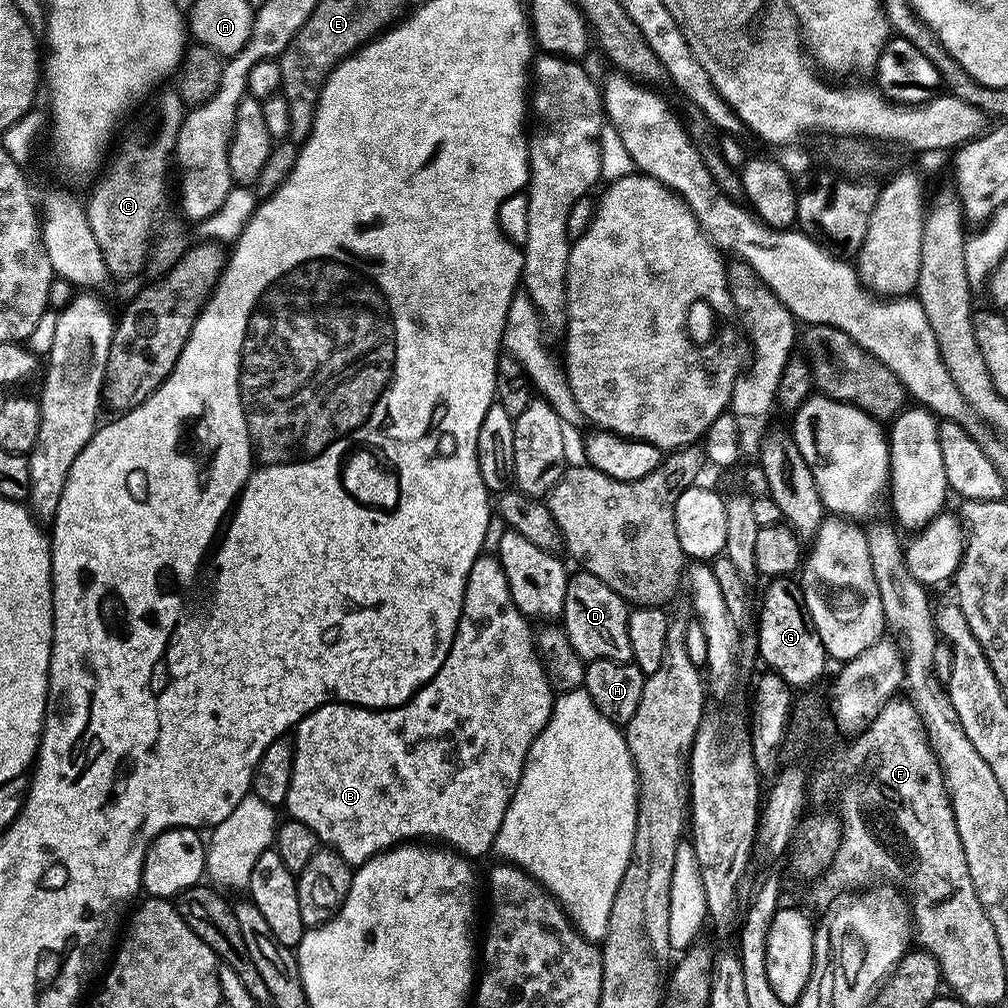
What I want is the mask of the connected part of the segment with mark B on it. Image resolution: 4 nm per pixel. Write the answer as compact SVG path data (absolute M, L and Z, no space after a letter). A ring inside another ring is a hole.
M491 554L481 556L478 562L474 562L474 570L470 570L470 582L466 586L466 602L456 641L452 647L452 656L446 658L446 666L438 670L435 678L420 689L410 703L387 710L355 708L353 704L323 704L294 729L293 776L286 803L288 816L293 821L308 826L321 845L336 852L350 866L364 864L367 860L382 855L383 852L390 852L393 848L399 848L409 842L423 841L420 840L423 836L429 836L432 839L429 841L432 842L443 842L468 858L491 853L496 847L496 839L502 830L502 822L506 818L508 807L512 805L512 799L518 790L520 779L524 777L530 750L536 739L544 733L552 717L554 693L540 661L540 654L536 650L534 628L532 632L531 627L533 628L533 625L528 617L520 613L510 594L510 582L506 582L506 570L501 566L499 559Z

